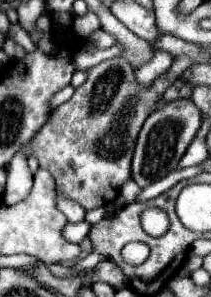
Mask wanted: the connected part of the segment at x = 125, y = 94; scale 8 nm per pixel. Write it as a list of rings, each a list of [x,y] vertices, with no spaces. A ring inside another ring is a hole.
[[[175,57],[169,71],[165,75],[161,75],[159,79],[155,79],[147,87],[137,83],[133,67],[129,65],[127,59],[109,59],[109,61],[99,63],[97,67],[91,67],[87,81],[75,89],[75,95],[67,103],[59,105],[53,111],[51,119],[31,139],[31,143],[27,147],[27,157],[35,157],[39,161],[39,165],[53,175],[57,191],[63,197],[77,201],[87,211],[111,203],[119,195],[123,181],[127,181],[131,177],[133,147],[135,147],[139,129],[141,129],[143,121],[147,119],[147,113],[149,113],[153,101],[157,97],[161,97],[163,91],[171,83],[175,83],[181,77],[181,73],[191,65],[193,63],[187,57]]]

